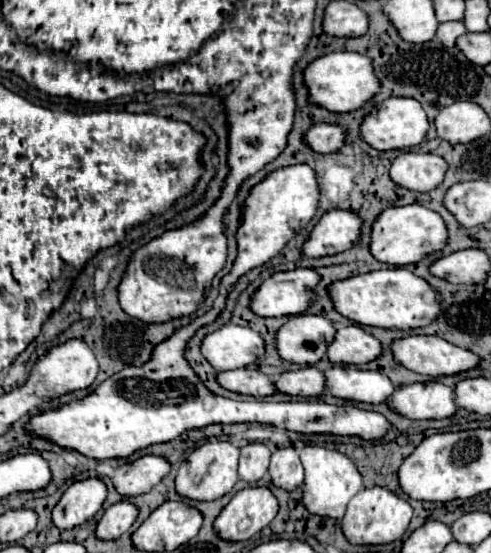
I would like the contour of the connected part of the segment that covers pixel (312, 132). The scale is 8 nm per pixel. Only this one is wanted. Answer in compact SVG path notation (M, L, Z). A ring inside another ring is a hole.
M312 124L302 140L314 150L314 152L320 152L320 154L330 154L330 152L336 152L338 148L344 146L344 132L340 126L336 124Z

